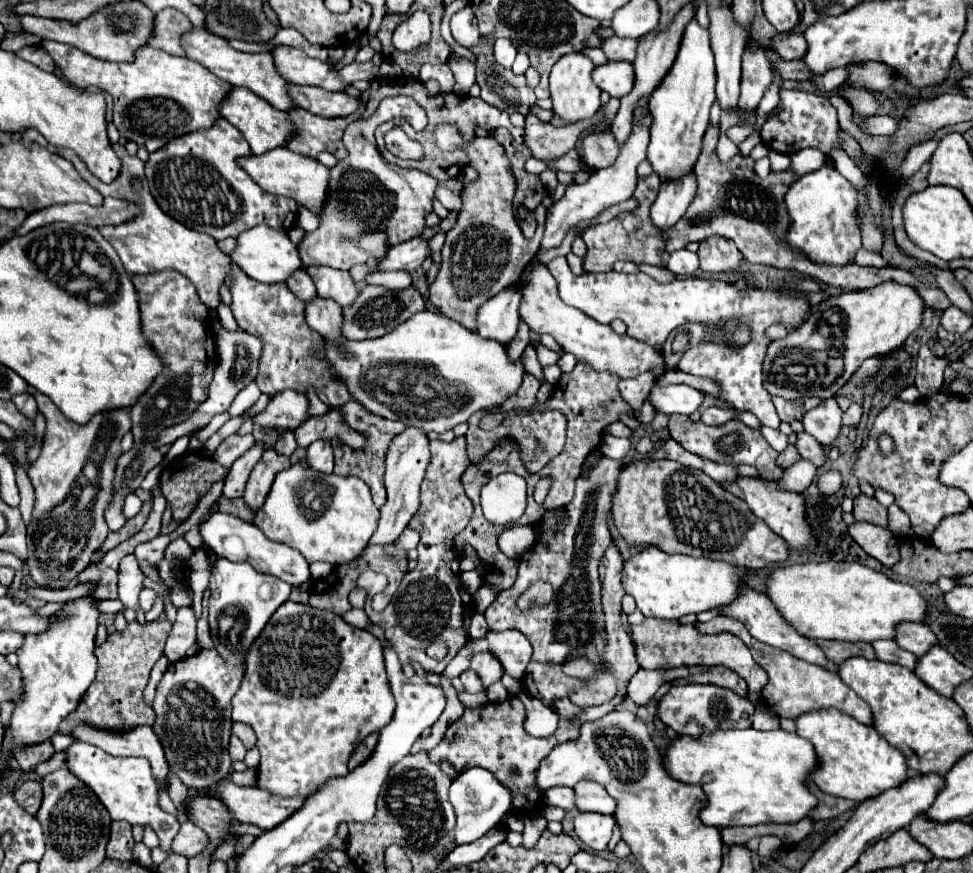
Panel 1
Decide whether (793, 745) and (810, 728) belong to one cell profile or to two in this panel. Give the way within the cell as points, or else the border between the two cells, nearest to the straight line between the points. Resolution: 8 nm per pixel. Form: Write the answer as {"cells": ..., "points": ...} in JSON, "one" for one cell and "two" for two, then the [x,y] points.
{"cells":"two","points":[[795,732],[800,737],[810,740],[815,752],[818,754],[819,765],[813,772],[810,781]]}

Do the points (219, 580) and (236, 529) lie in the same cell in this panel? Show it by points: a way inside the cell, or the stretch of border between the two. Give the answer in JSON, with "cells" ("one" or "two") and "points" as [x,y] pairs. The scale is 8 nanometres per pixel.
{"cells":"two","points":[[219,558],[223,557],[234,563],[246,562],[254,567],[256,571],[279,577],[282,581],[286,581],[286,583],[293,586],[293,588]]}

